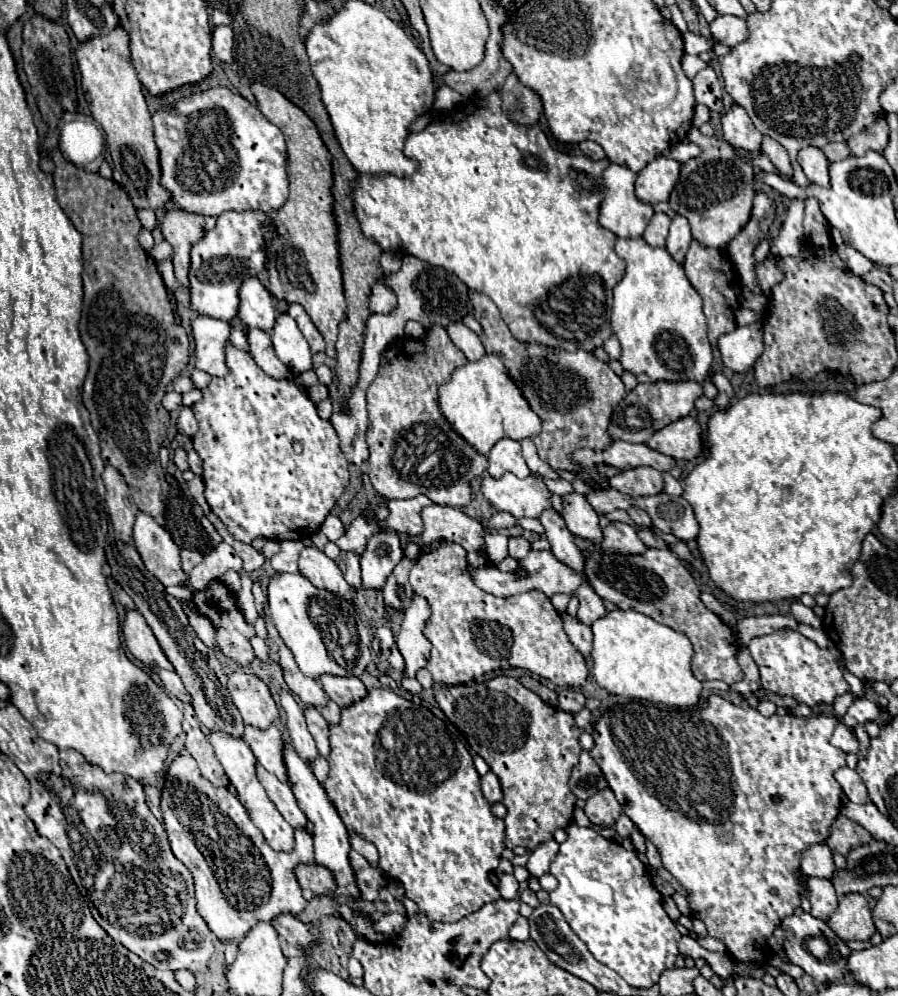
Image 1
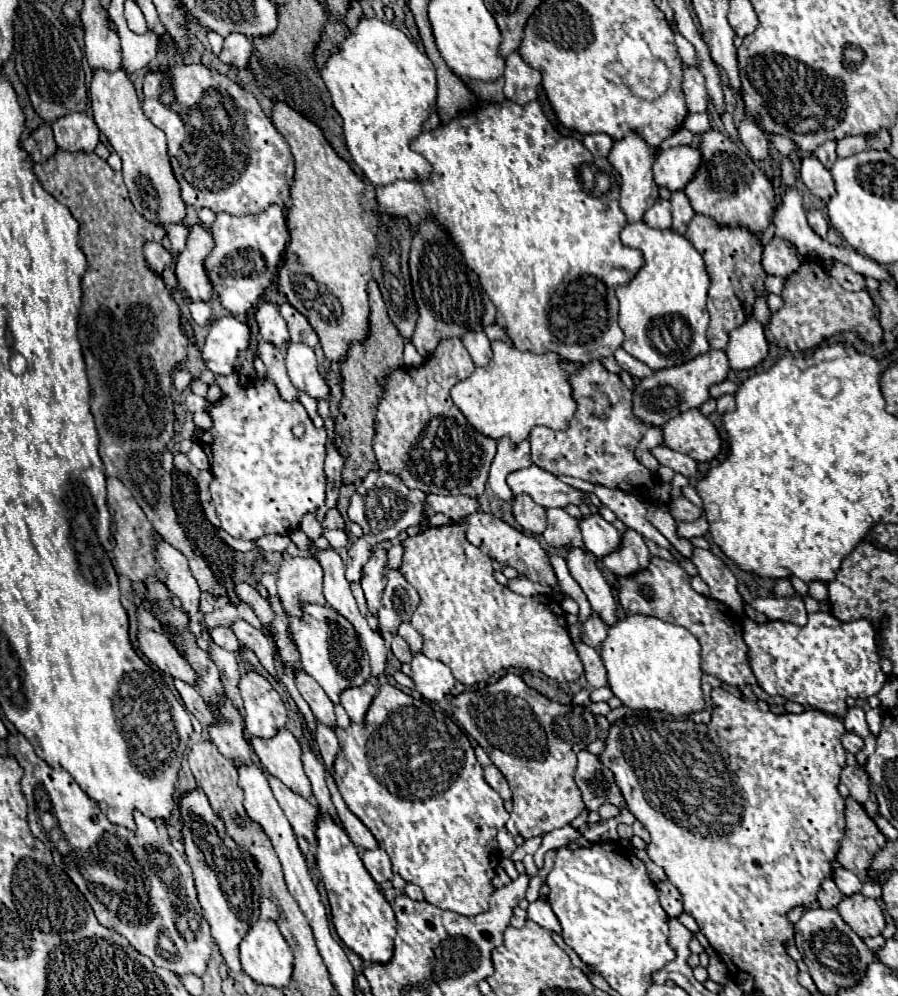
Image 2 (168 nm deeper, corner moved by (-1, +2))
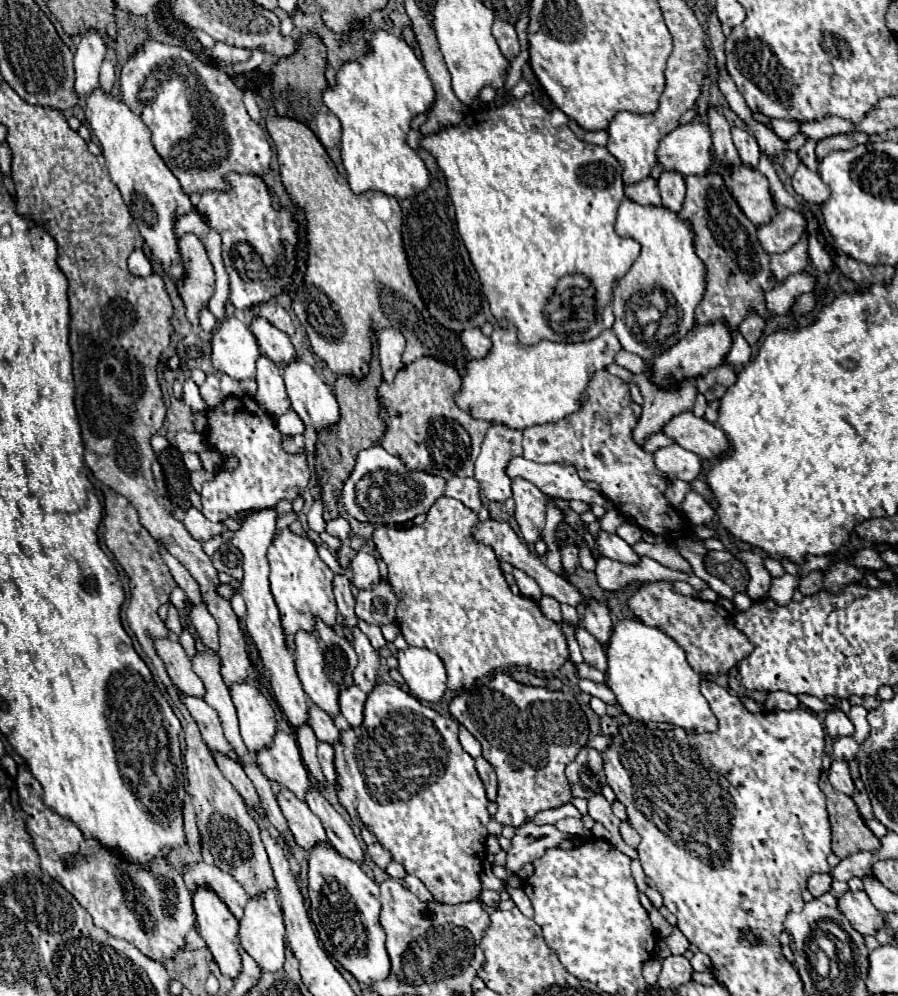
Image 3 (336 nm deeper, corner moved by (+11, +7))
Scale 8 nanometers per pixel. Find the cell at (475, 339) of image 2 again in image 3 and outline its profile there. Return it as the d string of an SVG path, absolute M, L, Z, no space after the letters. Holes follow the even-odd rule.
M478 327L462 331L462 333L460 333L460 341L462 341L464 349L468 351L468 355L470 355L472 359L482 359L482 357L490 351L490 347L492 347L490 339L484 337Z

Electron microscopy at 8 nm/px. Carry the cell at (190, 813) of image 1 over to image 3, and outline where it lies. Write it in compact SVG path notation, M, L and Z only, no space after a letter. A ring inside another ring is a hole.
M206 885L196 887L196 891L194 891L194 911L198 917L198 931L200 931L202 939L206 941L208 949L212 951L214 961L218 963L222 975L236 979L240 973L240 967L242 967L240 953L238 953L238 939L236 939L238 919L232 915L232 911L226 907L226 903Z

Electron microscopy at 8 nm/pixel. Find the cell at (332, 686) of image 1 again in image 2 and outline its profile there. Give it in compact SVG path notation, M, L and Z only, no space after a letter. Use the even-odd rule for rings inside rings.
M366 682L364 686L358 686L358 688L348 688L342 692L340 700L342 700L342 706L346 708L348 716L352 722L360 724L360 720L364 720L366 712L368 712L368 706L376 694L376 686Z

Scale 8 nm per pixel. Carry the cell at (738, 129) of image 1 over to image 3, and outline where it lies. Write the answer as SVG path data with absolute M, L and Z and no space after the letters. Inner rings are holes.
M732 127L732 137L734 137L734 145L736 145L738 153L740 153L742 163L750 165L750 167L756 167L758 161L760 161L760 151L758 151L758 145L752 139L752 135L746 129Z

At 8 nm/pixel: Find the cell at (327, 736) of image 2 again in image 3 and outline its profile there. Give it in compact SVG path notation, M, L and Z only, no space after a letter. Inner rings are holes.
M318 743L318 761L322 767L322 773L328 783L336 783L336 771L334 771L334 749L330 743Z

